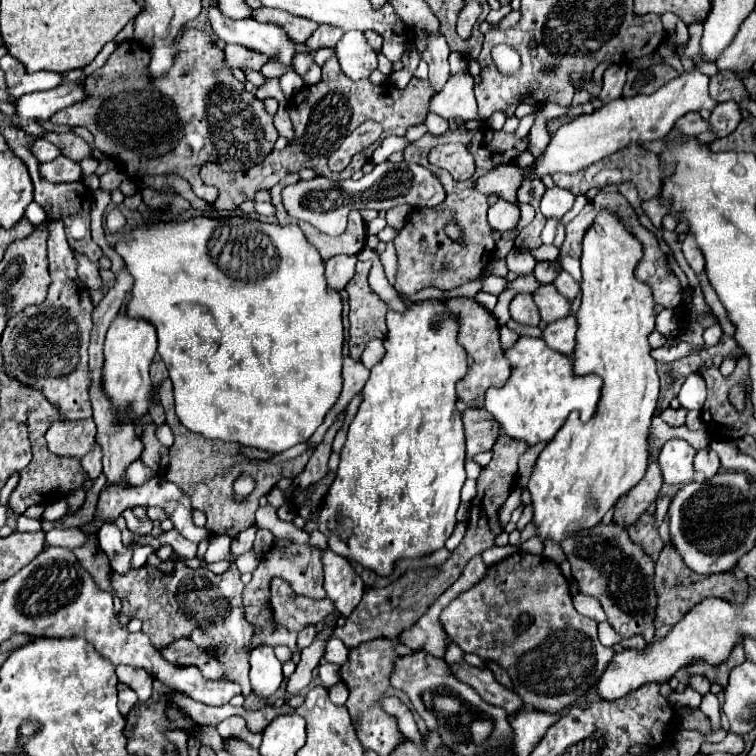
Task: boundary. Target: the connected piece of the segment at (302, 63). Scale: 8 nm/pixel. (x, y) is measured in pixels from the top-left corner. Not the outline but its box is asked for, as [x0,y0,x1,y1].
[292,54,314,76]

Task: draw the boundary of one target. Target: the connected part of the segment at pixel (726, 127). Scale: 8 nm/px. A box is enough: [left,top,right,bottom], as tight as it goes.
[710,100,742,136]

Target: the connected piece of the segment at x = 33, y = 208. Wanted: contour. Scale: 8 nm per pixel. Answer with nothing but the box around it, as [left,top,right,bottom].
[24,202,46,226]

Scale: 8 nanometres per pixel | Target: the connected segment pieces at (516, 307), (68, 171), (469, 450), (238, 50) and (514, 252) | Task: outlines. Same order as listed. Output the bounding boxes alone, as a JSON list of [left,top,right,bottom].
[[510,294,540,326],[40,156,80,182],[462,408,498,458],[224,44,268,72],[508,248,536,276]]

